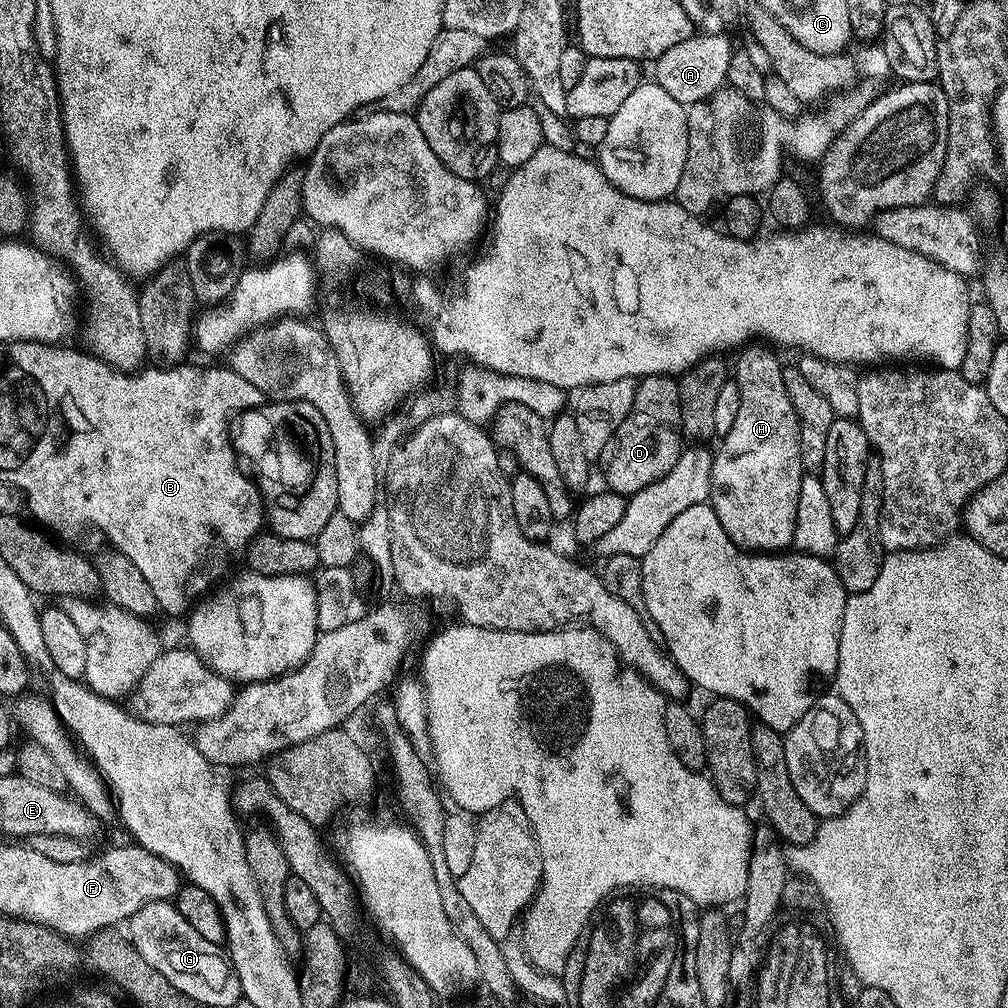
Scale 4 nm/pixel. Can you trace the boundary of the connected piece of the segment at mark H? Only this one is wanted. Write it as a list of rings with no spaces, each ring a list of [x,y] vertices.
[[[752,342],[735,353],[734,379],[740,388],[738,419],[730,426],[730,434],[719,441],[712,458],[712,494],[710,503],[722,530],[746,552],[779,554],[792,544],[794,518],[798,510],[800,480],[806,474],[800,463],[800,431],[794,406],[784,385],[785,365],[772,352],[771,347]]]

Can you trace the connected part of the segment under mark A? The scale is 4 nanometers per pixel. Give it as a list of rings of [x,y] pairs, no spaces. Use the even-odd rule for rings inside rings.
[[[693,34],[666,50],[654,62],[654,82],[685,106],[708,100],[727,83],[728,66],[735,52],[734,44],[722,34]]]

